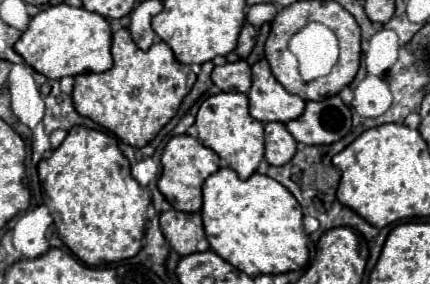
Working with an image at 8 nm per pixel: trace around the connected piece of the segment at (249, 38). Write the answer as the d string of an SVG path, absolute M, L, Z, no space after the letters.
M244 24L242 32L240 32L240 38L238 38L238 46L236 46L236 54L240 58L246 58L250 54L250 50L254 48L256 44L256 28L252 24Z

